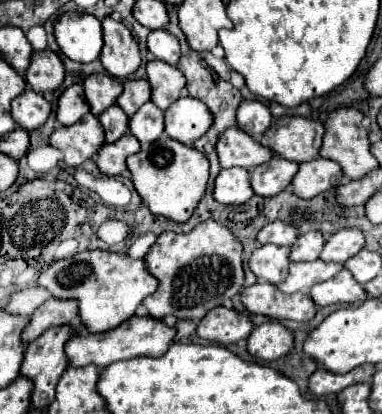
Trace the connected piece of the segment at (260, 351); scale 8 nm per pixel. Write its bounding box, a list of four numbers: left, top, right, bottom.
[247,322,293,360]

